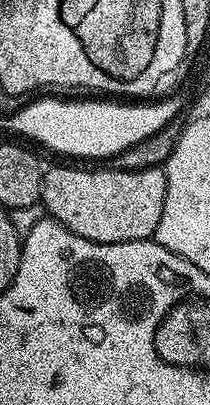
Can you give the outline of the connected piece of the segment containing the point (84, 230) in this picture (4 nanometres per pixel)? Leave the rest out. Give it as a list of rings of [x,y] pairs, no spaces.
[[[52,166],[44,170],[44,183],[40,189],[42,206],[45,206],[47,217],[53,218],[54,221],[60,222],[69,230],[78,236],[82,236],[91,242],[143,242],[151,239],[158,228],[158,220],[162,220],[162,204],[166,200],[166,184],[168,175],[163,169],[155,170],[79,170],[76,166]]]

